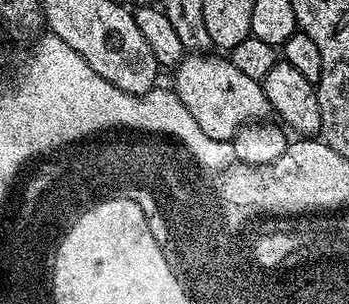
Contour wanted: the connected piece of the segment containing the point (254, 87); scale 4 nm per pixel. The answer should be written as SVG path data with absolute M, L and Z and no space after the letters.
M190 53L172 71L171 89L186 106L195 122L203 128L211 140L232 143L234 136L244 126L268 119L271 111L269 101L260 82L251 80L251 76L239 72L228 57L212 58L212 53Z

